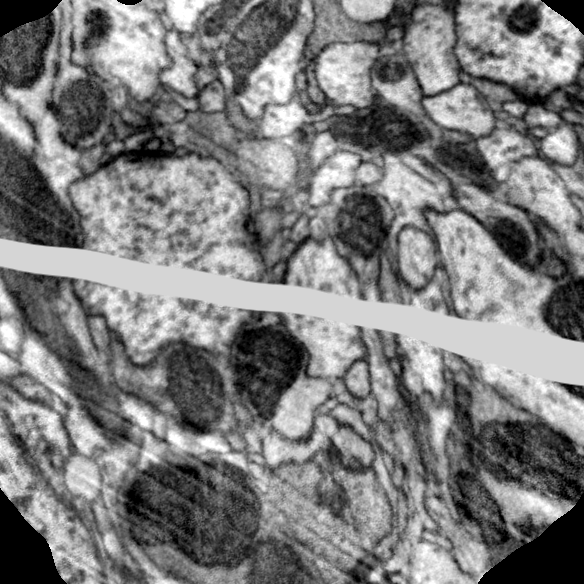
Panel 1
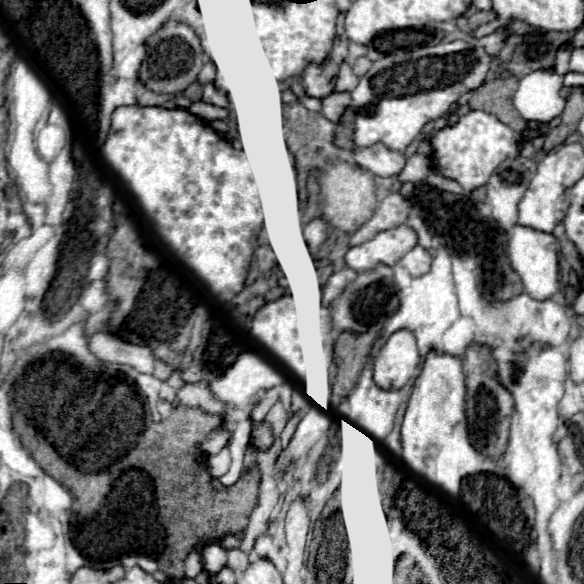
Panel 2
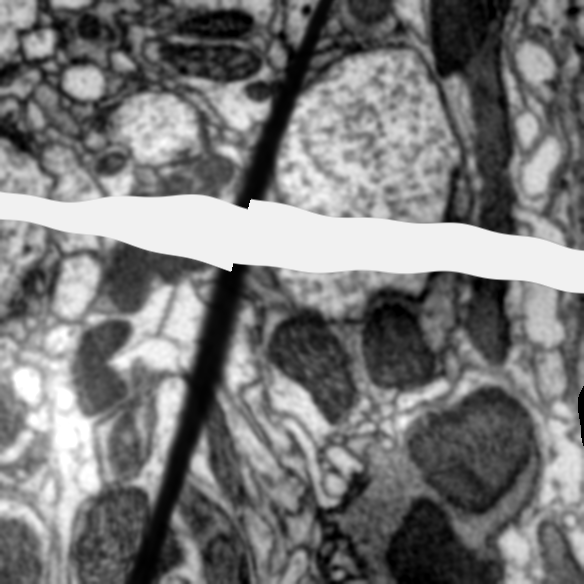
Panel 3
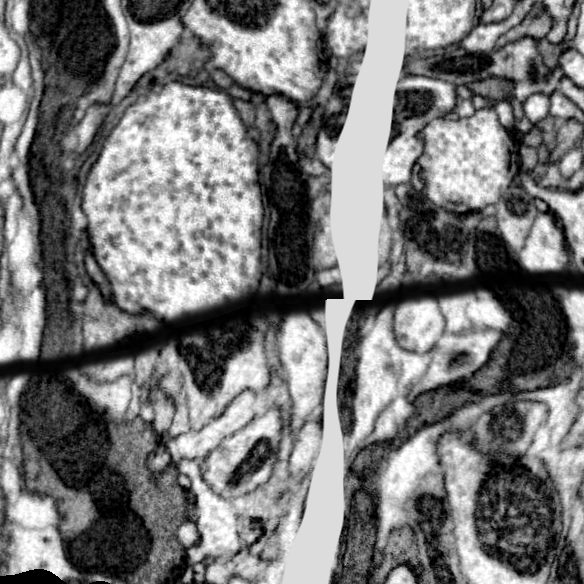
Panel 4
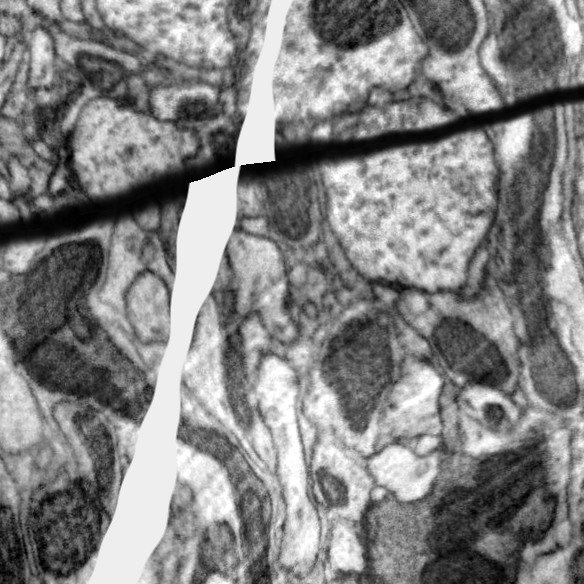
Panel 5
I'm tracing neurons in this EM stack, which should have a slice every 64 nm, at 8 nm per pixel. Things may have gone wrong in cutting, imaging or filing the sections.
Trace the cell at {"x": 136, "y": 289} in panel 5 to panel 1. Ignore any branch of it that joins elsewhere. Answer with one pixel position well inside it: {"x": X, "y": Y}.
{"x": 417, "y": 261}

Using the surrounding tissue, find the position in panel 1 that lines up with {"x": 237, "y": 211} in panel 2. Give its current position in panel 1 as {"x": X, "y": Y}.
{"x": 217, "y": 207}

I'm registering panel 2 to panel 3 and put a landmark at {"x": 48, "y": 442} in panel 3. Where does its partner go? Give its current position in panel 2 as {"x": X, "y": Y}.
{"x": 561, "y": 425}

